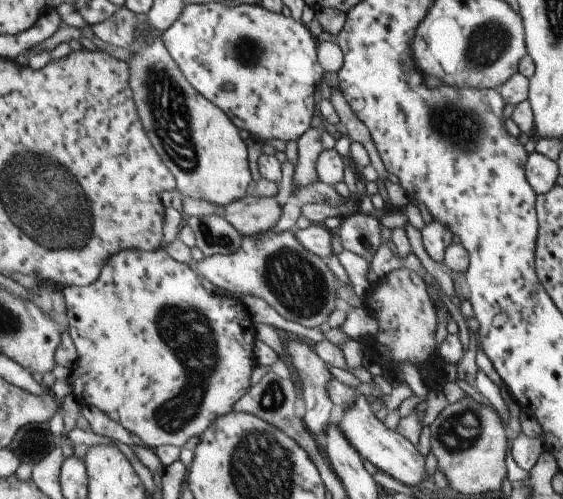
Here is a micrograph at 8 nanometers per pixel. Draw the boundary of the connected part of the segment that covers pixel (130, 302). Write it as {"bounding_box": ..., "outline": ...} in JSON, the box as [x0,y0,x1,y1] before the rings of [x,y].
{"bounding_box":[62,246,258,450],"outline":[[[162,246],[158,250],[123,250],[108,261],[104,266],[99,280],[93,285],[87,287],[66,287],[62,289],[66,302],[66,314],[69,320],[69,334],[76,346],[77,358],[76,363],[72,367],[73,371],[73,393],[76,395],[77,401],[81,406],[97,406],[109,414],[116,422],[124,425],[126,430],[131,434],[137,435],[143,445],[157,450],[164,445],[186,446],[186,442],[190,438],[202,436],[206,433],[210,425],[223,414],[235,410],[235,404],[252,388],[252,372],[258,364],[255,355],[256,326],[254,326],[254,318],[251,311],[247,309],[245,304],[236,297],[222,296],[222,294],[214,294],[208,292],[202,284],[202,280],[194,270],[193,265],[178,262],[167,250]]]}

